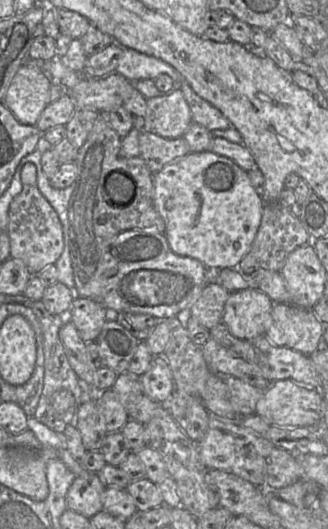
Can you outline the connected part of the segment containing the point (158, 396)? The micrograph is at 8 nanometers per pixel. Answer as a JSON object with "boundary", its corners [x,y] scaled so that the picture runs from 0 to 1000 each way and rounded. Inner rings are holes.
{"boundary":[[[497,671],[470,673],[454,698],[424,718],[433,743],[485,762],[509,764],[530,745],[527,707]]]}

